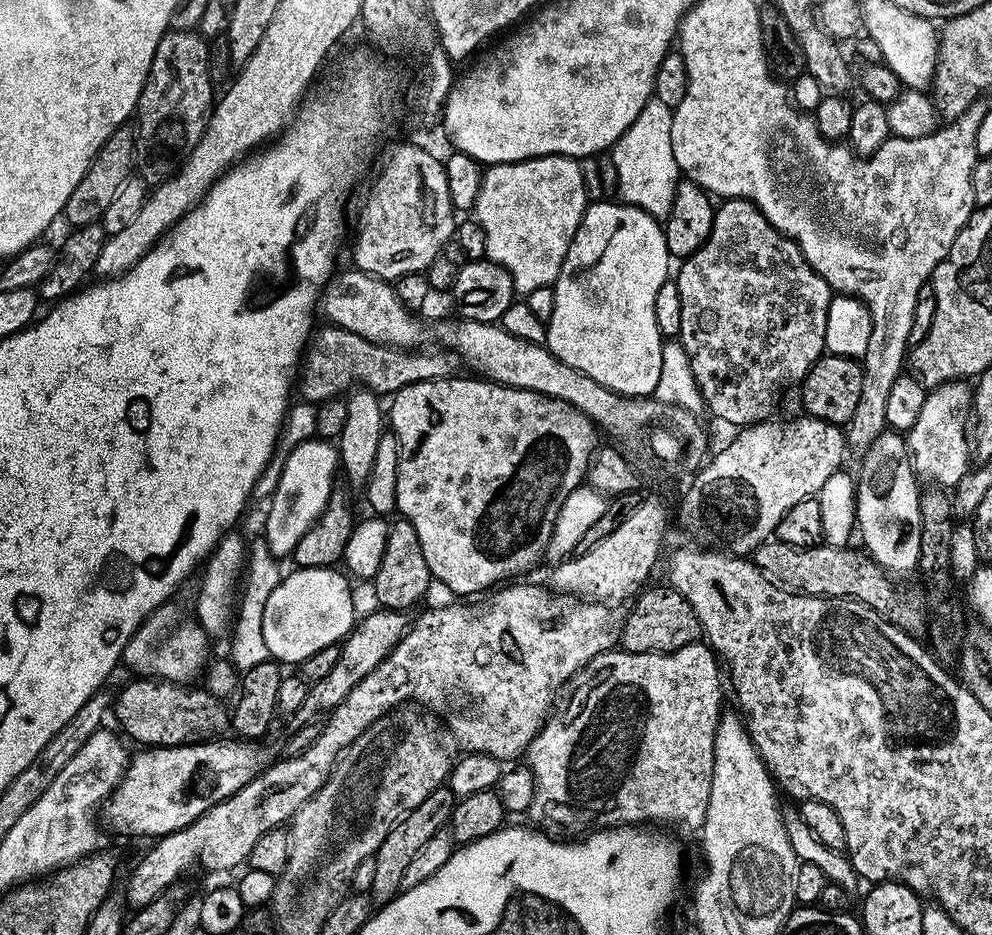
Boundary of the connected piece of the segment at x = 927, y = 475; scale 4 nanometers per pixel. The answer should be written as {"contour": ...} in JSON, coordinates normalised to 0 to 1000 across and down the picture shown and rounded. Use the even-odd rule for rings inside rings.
{"contour":[[[960,406],[935,419],[924,450],[913,464],[916,493],[926,512],[938,513],[933,516],[947,521],[962,522],[978,504],[976,494],[980,492],[980,477],[976,457],[981,418],[977,407]]]}

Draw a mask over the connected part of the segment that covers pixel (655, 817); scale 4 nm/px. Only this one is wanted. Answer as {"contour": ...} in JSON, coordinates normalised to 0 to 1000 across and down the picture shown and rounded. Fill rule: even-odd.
{"contour":[[[703,687],[701,689],[693,689],[691,693],[685,693],[681,697],[631,697],[628,695],[614,695],[603,699],[592,710],[590,714],[582,719],[579,727],[580,730],[585,730],[581,736],[581,741],[577,744],[577,757],[573,757],[566,764],[565,770],[553,769],[551,773],[545,778],[544,783],[532,797],[532,803],[530,805],[530,817],[535,822],[537,830],[539,831],[539,843],[537,845],[536,860],[533,862],[531,872],[537,873],[540,877],[552,876],[554,880],[561,881],[565,886],[574,886],[577,892],[589,892],[597,887],[606,887],[614,883],[649,883],[652,877],[658,877],[658,882],[669,883],[665,881],[682,881],[685,886],[702,886],[702,888],[709,887],[710,876],[712,875],[712,866],[714,865],[714,859],[716,858],[716,841],[720,836],[720,789],[722,788],[722,782],[724,781],[724,772],[728,765],[728,756],[726,757],[726,714],[724,709],[724,703],[713,688]]]}

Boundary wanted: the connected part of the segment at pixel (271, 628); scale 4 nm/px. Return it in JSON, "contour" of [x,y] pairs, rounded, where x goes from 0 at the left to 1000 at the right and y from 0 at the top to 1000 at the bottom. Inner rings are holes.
{"contour":[[[335,605],[299,606],[297,611],[291,616],[289,613],[269,641],[264,656],[264,679],[275,707],[302,712],[327,692],[342,690],[355,675],[361,662],[361,653],[355,647],[352,617],[346,611]]]}

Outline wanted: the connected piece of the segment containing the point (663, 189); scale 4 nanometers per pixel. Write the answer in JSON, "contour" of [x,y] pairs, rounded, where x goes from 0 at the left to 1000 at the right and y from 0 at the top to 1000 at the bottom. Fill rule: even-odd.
{"contour":[[[656,105],[635,136],[615,159],[619,182],[623,182],[623,210],[630,218],[646,222],[662,233],[671,233],[677,224],[681,198],[688,191],[685,180],[679,173],[679,156],[675,156],[675,135],[679,116]]]}

